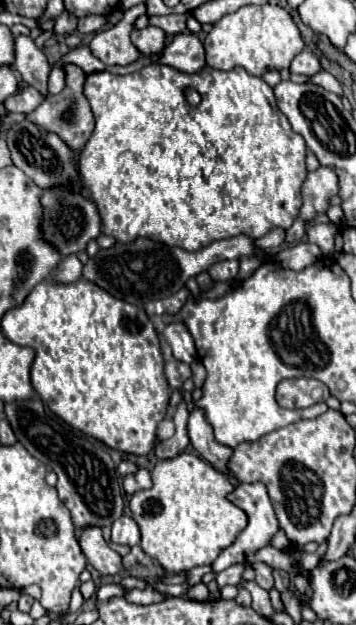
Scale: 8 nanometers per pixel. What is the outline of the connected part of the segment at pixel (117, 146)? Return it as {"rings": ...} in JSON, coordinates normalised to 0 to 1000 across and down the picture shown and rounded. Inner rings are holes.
{"rings":[[[430,102],[390,115],[351,118],[351,122],[323,122],[306,112],[256,115],[239,125],[233,150],[250,160],[261,186],[267,186],[267,208],[228,243],[228,285],[233,285],[239,301],[250,301],[250,314],[272,326],[272,336],[284,342],[284,352],[289,352],[284,371],[289,374],[317,378],[346,390],[374,387],[385,381],[419,381],[419,384],[441,384],[441,387],[475,390],[475,394],[503,394],[520,400],[559,400],[604,384],[632,384],[632,381],[654,381],[671,374],[733,381],[750,371],[761,371],[767,365],[784,365],[784,362],[812,365],[823,358],[823,352],[834,346],[834,333],[846,333],[840,304],[862,282],[862,269],[857,269],[862,234],[857,234],[851,218],[840,218],[834,211],[817,208],[806,186],[778,173],[767,141],[756,134],[744,134],[744,128],[694,118],[683,109],[632,115],[632,112],[604,112],[604,109],[576,106],[553,118],[520,118],[469,102]],[[525,138],[548,141],[565,150],[565,163],[553,170],[537,170],[520,160],[514,144]]]}

